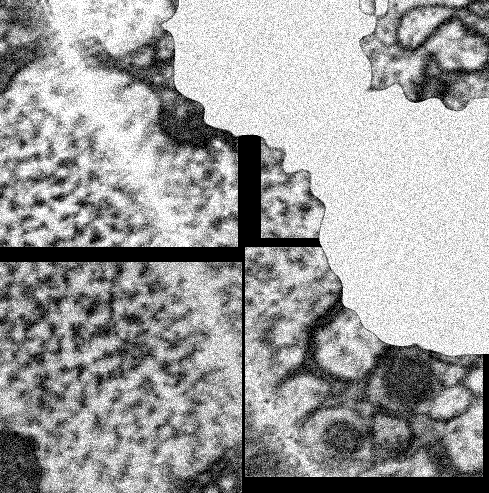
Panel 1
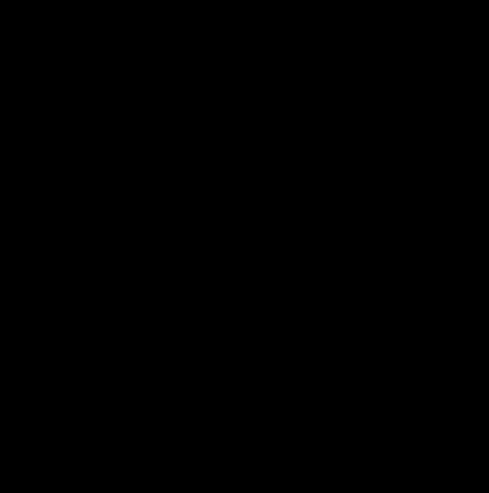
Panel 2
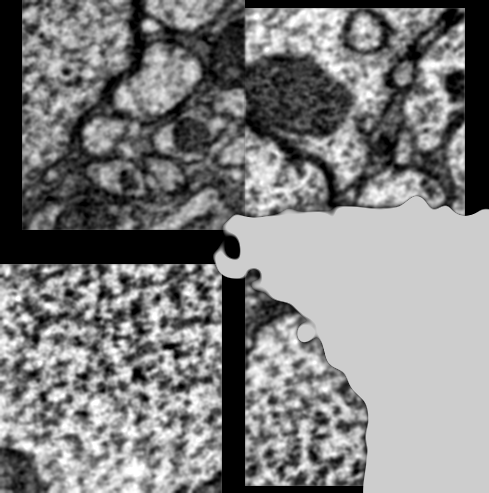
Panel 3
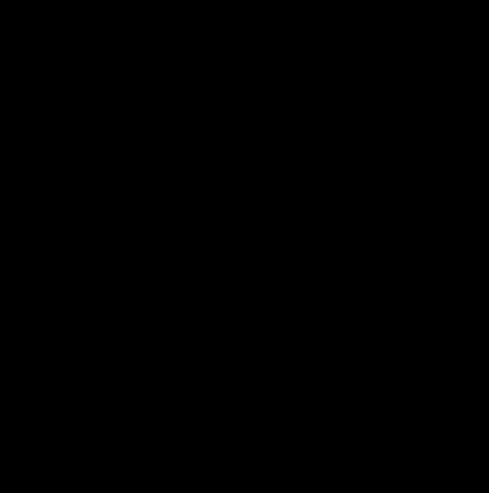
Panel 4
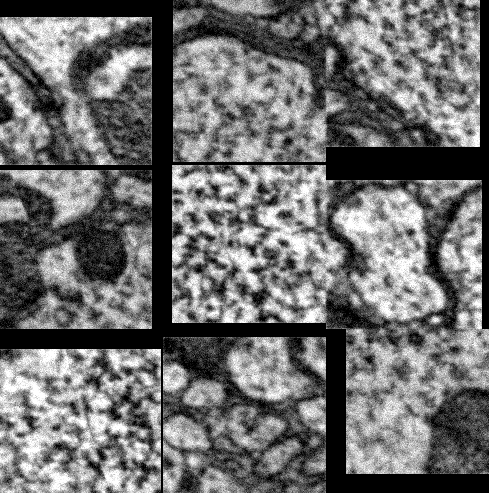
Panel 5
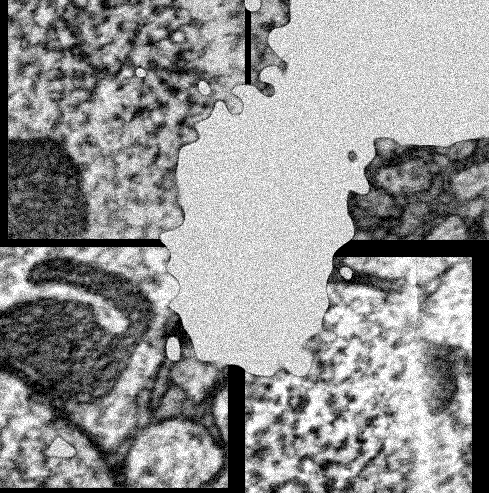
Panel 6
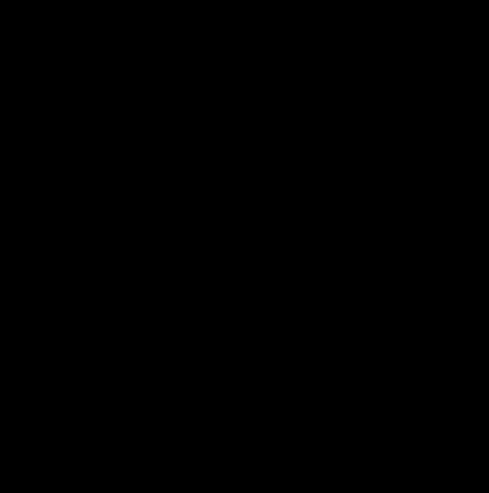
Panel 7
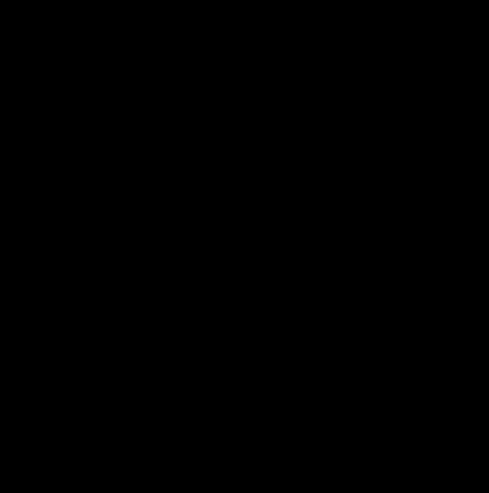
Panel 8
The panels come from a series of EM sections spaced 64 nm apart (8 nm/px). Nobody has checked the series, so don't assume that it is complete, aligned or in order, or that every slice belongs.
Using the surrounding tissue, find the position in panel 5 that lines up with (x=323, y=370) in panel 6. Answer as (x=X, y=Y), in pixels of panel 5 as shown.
(x=234, y=124)

